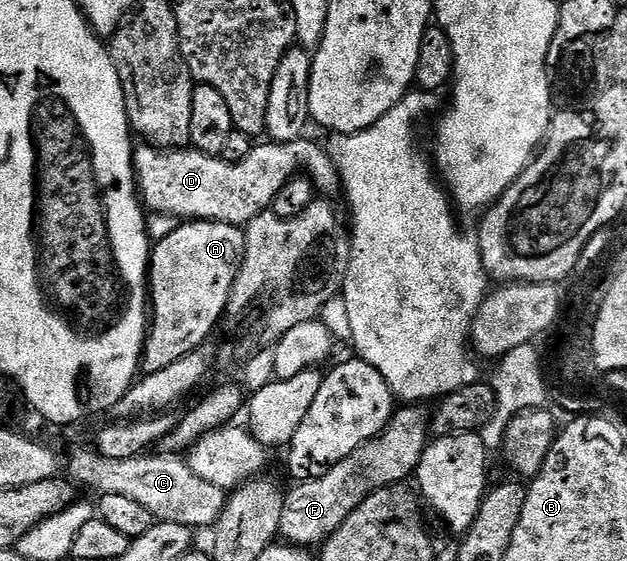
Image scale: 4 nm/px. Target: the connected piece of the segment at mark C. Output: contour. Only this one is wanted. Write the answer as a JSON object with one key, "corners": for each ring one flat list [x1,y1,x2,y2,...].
{"corners":[[76,446,71,450,67,462,65,459,64,472,71,483,92,488,99,495,121,494,139,502,161,523,188,525,195,530,200,530,202,526,213,527,228,499,225,489,205,482,183,459,154,455,112,459,98,455,91,447]]}

